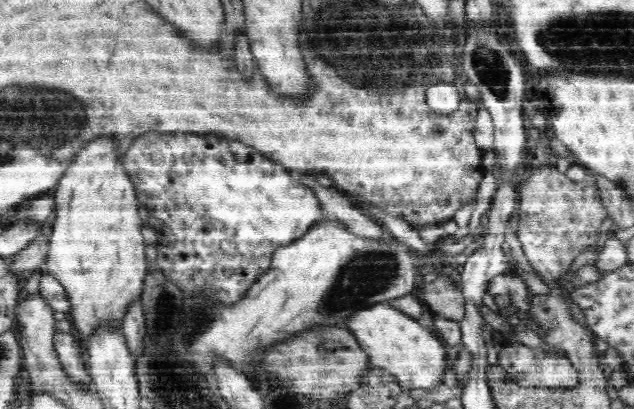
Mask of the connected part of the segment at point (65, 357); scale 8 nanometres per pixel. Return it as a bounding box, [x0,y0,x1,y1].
[53,331,92,385]

